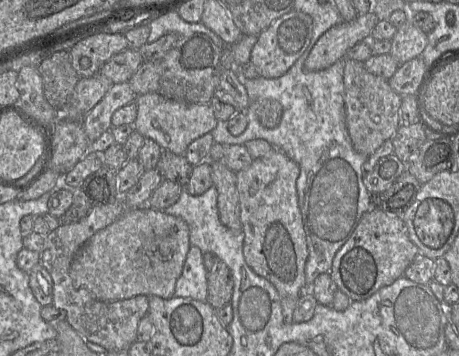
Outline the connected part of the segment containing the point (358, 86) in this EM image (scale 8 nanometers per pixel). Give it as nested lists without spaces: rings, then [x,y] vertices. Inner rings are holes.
[[[344,58],[343,66],[347,131],[354,150],[370,156],[385,141],[391,140],[399,128],[403,97],[392,90],[388,80],[370,73],[364,62]]]

